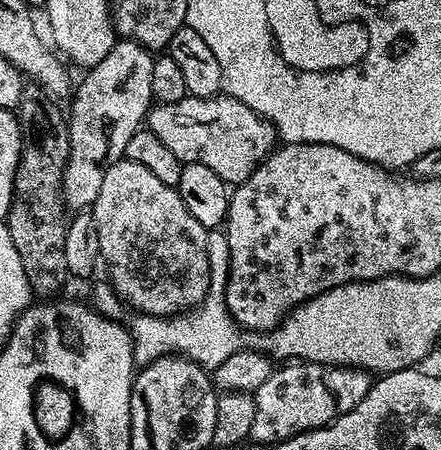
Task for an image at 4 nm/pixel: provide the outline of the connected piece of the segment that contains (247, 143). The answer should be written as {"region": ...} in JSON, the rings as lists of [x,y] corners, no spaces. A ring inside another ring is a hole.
{"region":[[[186,96],[175,104],[157,104],[150,109],[147,119],[147,129],[155,132],[175,156],[184,164],[194,162],[195,164],[207,164],[215,176],[222,178],[226,184],[236,184],[247,180],[251,172],[265,159],[268,154],[273,153],[279,142],[277,129],[273,127],[269,119],[261,114],[256,114],[243,100],[235,100],[228,96],[218,96],[216,98],[194,98]]]}

